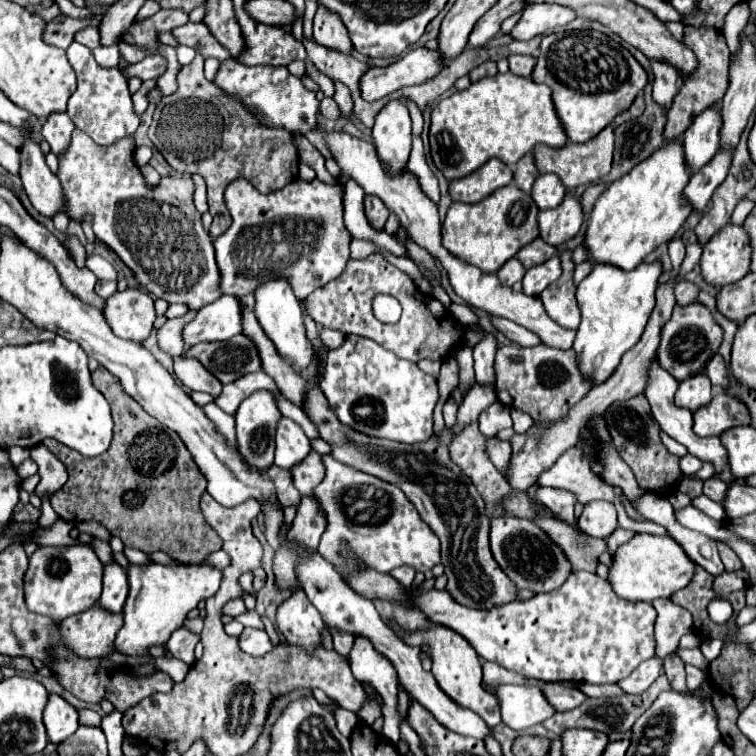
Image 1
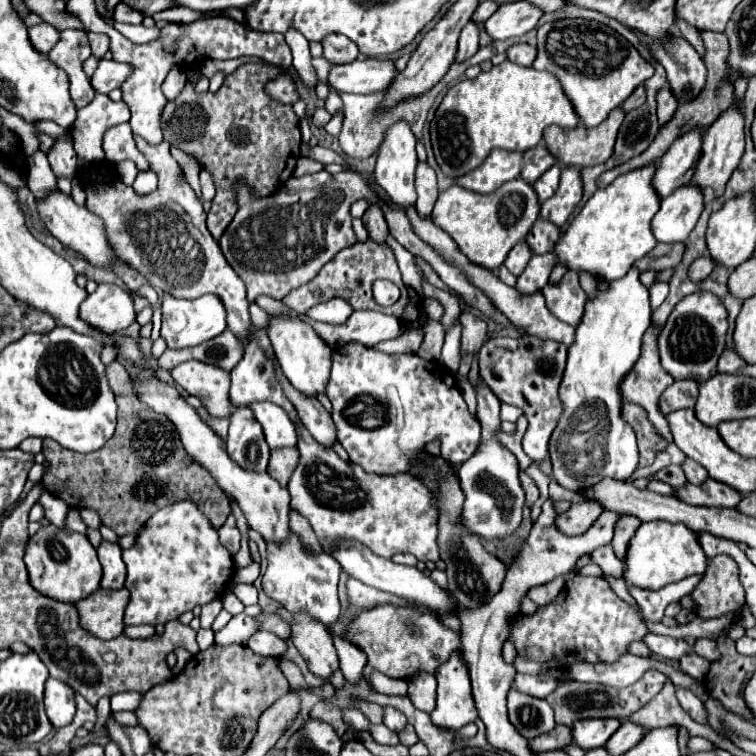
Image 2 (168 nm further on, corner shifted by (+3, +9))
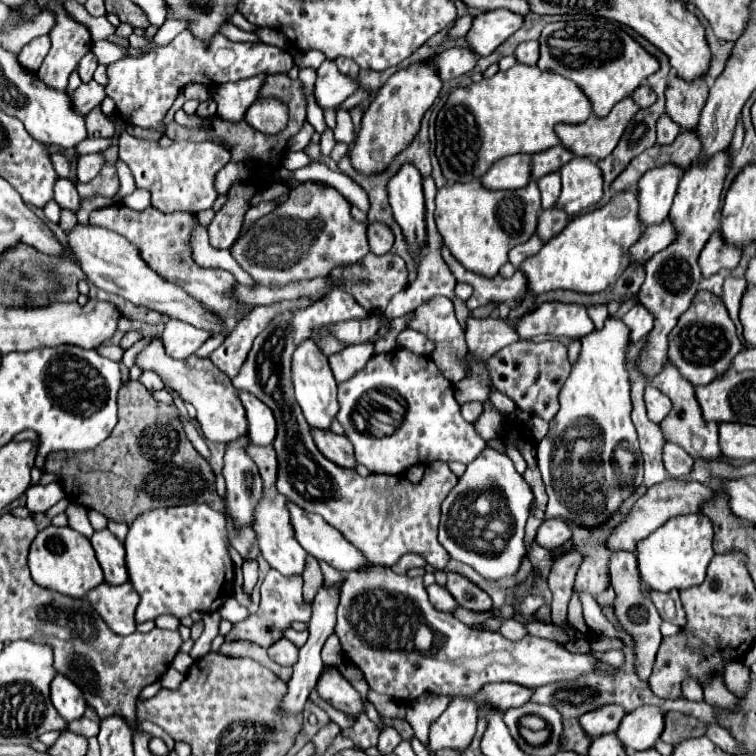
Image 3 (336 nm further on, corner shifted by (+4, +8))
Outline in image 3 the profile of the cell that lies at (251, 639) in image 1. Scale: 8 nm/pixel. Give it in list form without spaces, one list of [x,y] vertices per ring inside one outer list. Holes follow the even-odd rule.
[[[281,638],[271,648],[267,648],[267,654],[271,660],[275,660],[281,666],[295,666],[295,660],[299,658],[299,648],[287,638]]]

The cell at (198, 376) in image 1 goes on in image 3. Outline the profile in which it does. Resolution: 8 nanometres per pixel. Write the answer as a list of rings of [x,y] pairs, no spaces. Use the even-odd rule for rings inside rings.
[[[151,340],[137,356],[135,356],[135,366],[141,370],[153,370],[159,374],[167,390],[177,392],[183,402],[189,402],[197,410],[197,420],[201,424],[203,436],[211,442],[231,442],[237,440],[239,436],[247,436],[247,418],[245,418],[245,408],[239,400],[239,392],[231,384],[219,368],[209,358],[199,358],[199,356],[189,356],[187,360],[171,360],[163,352],[163,342],[161,340]]]

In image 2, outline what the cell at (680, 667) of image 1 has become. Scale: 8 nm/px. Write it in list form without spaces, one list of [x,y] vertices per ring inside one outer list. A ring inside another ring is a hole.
[[[676,687],[676,699],[680,707],[698,723],[706,723],[706,709],[702,701],[688,689],[688,687]]]

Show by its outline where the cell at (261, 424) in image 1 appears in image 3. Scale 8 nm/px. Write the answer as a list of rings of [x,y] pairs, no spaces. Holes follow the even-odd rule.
[[[239,438],[227,444],[225,452],[225,512],[233,518],[235,528],[253,526],[255,508],[263,496],[261,476],[255,462],[245,454],[247,438]]]

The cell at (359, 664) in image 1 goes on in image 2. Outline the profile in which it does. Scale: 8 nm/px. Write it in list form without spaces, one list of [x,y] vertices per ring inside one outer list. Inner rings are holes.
[[[384,707],[384,725],[390,729],[390,731],[402,731],[406,727],[406,719],[404,719],[404,713],[398,711],[396,707]]]

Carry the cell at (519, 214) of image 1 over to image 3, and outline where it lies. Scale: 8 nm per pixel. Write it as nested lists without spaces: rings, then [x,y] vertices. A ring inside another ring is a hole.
[[[479,180],[471,184],[445,184],[437,192],[435,202],[435,222],[445,246],[467,270],[483,276],[495,276],[509,260],[509,250],[535,234],[541,212],[541,196],[535,182],[519,190],[487,190]]]

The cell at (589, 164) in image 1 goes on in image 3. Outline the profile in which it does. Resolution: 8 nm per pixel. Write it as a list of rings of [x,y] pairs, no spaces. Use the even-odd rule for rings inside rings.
[[[633,98],[621,100],[607,114],[607,118],[589,116],[581,124],[557,124],[555,132],[561,138],[561,144],[575,152],[577,156],[589,156],[593,160],[603,160],[613,152],[621,134],[625,132],[629,120],[641,108]]]

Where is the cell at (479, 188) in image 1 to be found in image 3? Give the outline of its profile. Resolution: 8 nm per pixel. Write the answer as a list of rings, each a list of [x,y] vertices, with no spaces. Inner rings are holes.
[[[507,156],[497,160],[483,176],[483,186],[489,190],[517,190],[531,182],[531,156]]]

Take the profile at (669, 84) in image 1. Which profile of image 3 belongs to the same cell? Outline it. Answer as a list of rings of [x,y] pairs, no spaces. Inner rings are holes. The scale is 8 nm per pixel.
[[[661,116],[661,120],[657,122],[657,144],[673,144],[679,132],[679,126],[669,116]]]

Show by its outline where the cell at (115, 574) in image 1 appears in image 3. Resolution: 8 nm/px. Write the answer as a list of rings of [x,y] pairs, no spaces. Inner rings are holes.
[[[107,528],[99,530],[91,536],[91,544],[97,552],[97,560],[105,572],[105,582],[109,584],[123,584],[127,582],[127,568],[125,568],[125,548],[123,542],[117,540]]]

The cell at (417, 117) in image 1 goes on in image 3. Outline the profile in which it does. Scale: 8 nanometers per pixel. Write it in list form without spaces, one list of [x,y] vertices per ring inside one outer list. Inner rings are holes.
[[[432,177],[423,178],[423,193],[425,198],[425,206],[427,207],[426,226],[427,240],[429,240],[429,250],[427,250],[427,254],[421,258],[421,264],[419,264],[419,268],[417,268],[417,278],[415,278],[415,282],[411,282],[411,284],[409,284],[409,286],[407,286],[403,292],[399,292],[399,296],[393,296],[393,298],[391,298],[391,304],[385,308],[385,316],[387,316],[387,318],[397,318],[397,316],[403,316],[403,314],[407,314],[409,310],[415,310],[419,304],[423,304],[423,300],[425,300],[425,298],[433,298],[433,296],[439,296],[439,294],[441,294],[441,296],[449,296],[449,300],[451,300],[451,302],[453,302],[453,306],[455,306],[457,320],[459,320],[459,322],[465,326],[465,320],[467,320],[469,308],[465,306],[465,302],[463,302],[461,298],[457,298],[457,296],[455,296],[453,288],[455,288],[457,280],[455,280],[455,276],[451,274],[451,270],[447,268],[445,260],[443,260],[443,256],[441,256],[443,238],[441,238],[441,235],[437,230],[434,219],[437,188]]]

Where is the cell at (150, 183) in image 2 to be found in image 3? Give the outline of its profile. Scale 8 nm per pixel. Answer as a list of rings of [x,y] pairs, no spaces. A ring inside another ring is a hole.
[[[135,190],[133,194],[129,194],[123,200],[123,204],[127,204],[133,210],[145,210],[147,206],[151,206],[151,198],[149,198],[149,192],[147,190]]]

